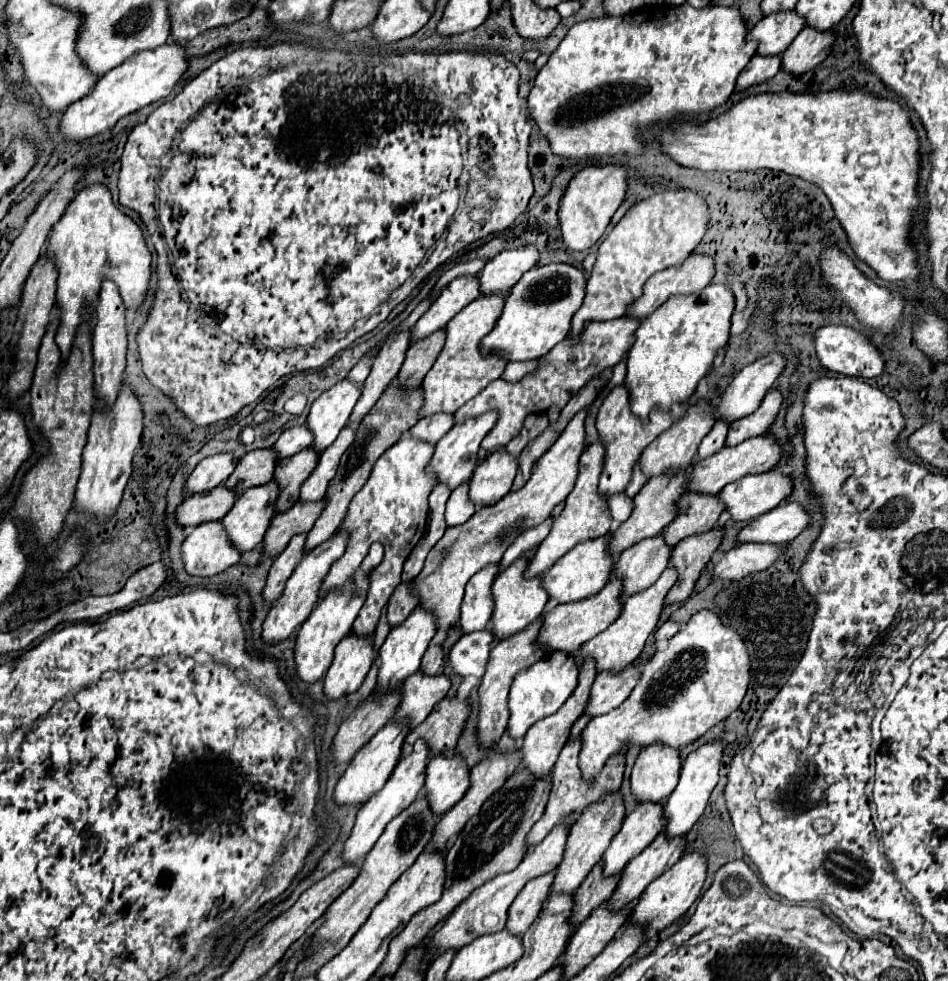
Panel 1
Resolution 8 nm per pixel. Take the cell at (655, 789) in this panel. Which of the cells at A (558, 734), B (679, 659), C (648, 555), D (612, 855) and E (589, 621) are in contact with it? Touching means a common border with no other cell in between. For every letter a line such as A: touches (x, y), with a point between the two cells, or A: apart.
A: apart
B: touches (662, 743)
C: apart
D: touches (651, 801)
E: apart

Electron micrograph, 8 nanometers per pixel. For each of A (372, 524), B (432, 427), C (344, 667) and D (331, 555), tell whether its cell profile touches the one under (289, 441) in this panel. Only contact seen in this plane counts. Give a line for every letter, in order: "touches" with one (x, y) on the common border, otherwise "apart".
A: apart
B: apart
C: apart
D: apart

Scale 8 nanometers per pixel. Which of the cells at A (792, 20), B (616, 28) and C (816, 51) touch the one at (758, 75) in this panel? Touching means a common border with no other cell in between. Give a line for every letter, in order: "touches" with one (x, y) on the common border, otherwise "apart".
A: touches (768, 55)
B: touches (741, 71)
C: touches (781, 61)

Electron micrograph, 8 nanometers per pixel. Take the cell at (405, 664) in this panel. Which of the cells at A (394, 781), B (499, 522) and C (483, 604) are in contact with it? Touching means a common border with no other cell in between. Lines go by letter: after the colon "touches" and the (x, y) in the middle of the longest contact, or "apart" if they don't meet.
A: apart
B: touches (433, 611)
C: apart

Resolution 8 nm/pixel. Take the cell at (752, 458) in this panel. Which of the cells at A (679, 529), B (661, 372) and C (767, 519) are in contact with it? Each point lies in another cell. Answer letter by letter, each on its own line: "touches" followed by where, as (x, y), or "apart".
A: touches (702, 492)
B: apart
C: apart

